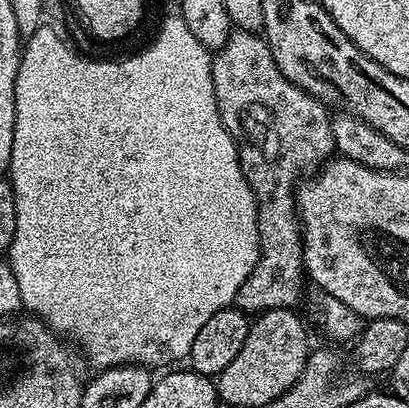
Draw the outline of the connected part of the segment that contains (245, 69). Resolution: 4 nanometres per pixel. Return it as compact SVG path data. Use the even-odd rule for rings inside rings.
M233 30L229 34L227 41L212 55L212 80L222 125L226 125L236 142L240 168L250 189L256 194L258 209L260 259L242 289L238 289L235 306L245 313L295 308L295 303L304 291L304 283L306 284L304 241L300 234L295 190L302 177L327 163L336 151L329 108L285 77L270 53L267 39L263 34L254 31Z

